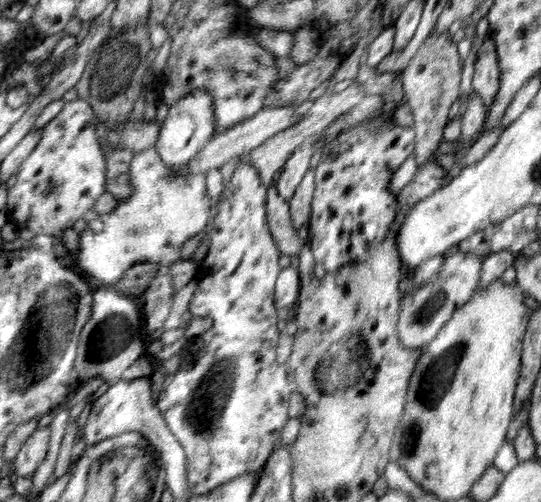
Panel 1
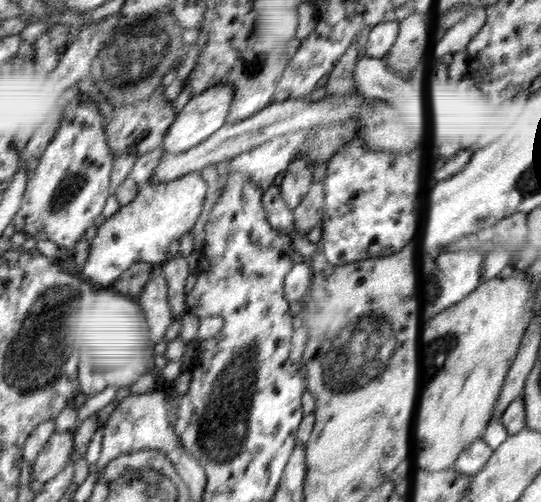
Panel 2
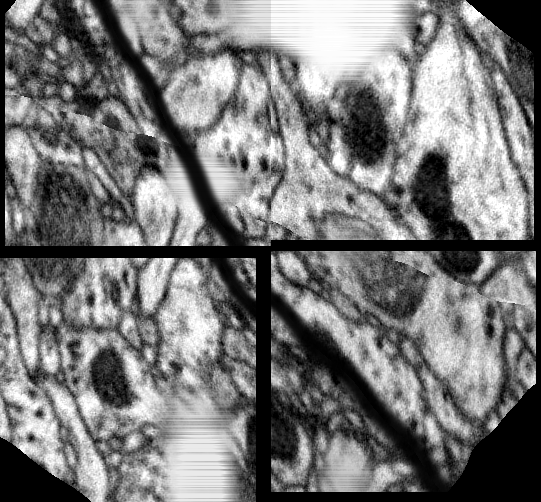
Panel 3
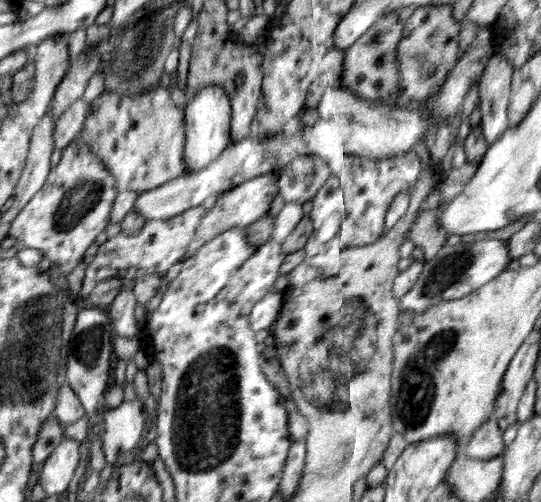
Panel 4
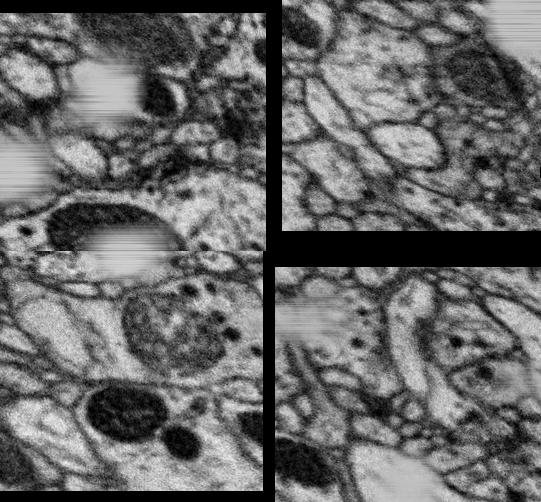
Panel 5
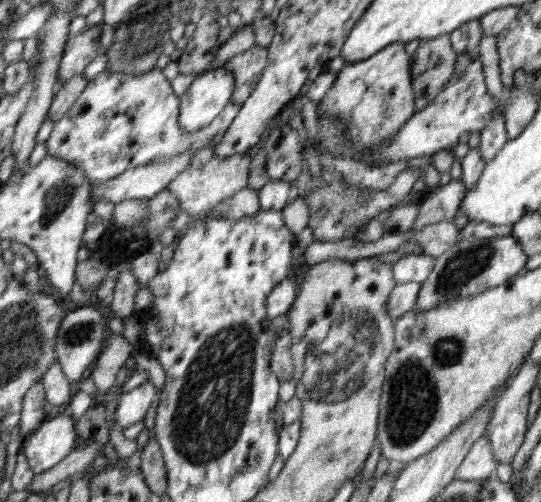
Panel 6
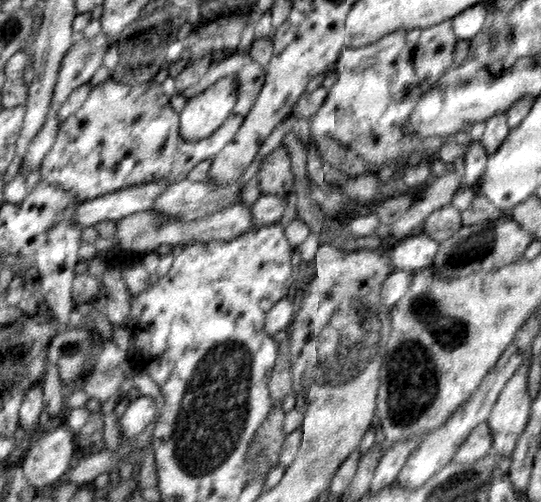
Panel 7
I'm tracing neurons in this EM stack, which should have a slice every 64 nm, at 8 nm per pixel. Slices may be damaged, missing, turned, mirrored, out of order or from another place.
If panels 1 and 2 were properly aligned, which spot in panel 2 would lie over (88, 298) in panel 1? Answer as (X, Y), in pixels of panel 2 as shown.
(92, 298)

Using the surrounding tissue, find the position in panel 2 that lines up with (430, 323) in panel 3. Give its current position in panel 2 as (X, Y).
(336, 419)

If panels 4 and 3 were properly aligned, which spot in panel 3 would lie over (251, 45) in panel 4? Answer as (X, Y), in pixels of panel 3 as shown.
(100, 97)

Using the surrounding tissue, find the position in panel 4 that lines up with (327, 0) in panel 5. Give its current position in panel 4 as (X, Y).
(57, 165)

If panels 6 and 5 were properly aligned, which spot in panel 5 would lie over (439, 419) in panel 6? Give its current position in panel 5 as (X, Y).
(119, 444)

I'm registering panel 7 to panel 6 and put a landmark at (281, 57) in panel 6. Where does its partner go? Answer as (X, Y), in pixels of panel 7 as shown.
(280, 72)

